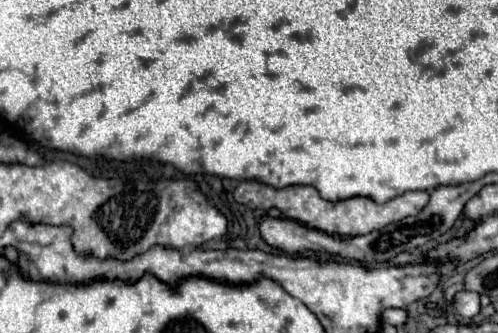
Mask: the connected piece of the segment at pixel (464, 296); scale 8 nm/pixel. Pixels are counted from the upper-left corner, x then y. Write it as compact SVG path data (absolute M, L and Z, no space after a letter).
M460 291L454 297L454 309L462 317L474 317L480 311L480 295L474 291Z

